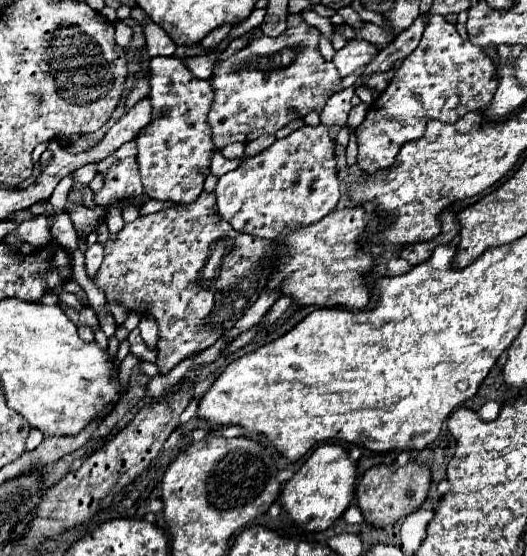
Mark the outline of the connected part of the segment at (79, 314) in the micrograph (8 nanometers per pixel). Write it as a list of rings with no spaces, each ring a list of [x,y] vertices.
[[[59,303],[60,307],[64,309],[64,312],[68,315],[69,319],[74,322],[77,326],[85,325],[92,328],[93,332],[96,333],[99,328],[99,321],[97,316],[95,315],[95,311],[92,307],[84,308],[81,311],[76,311],[64,303]]]

